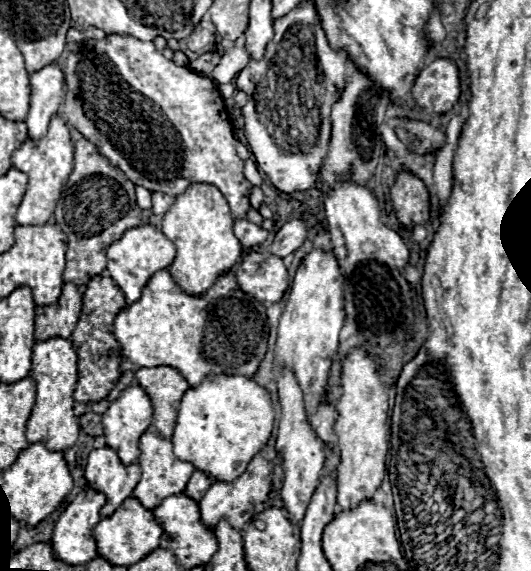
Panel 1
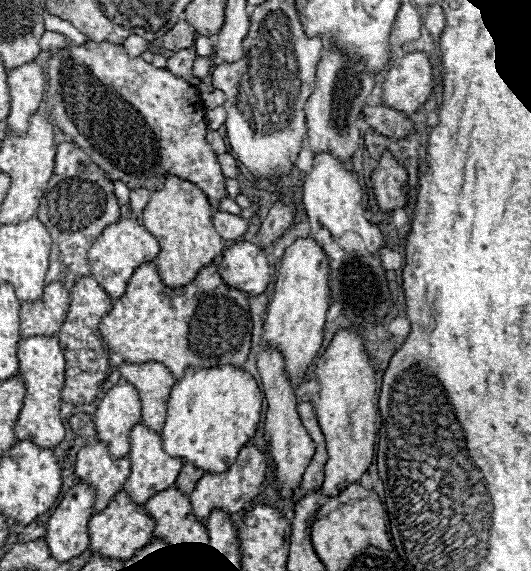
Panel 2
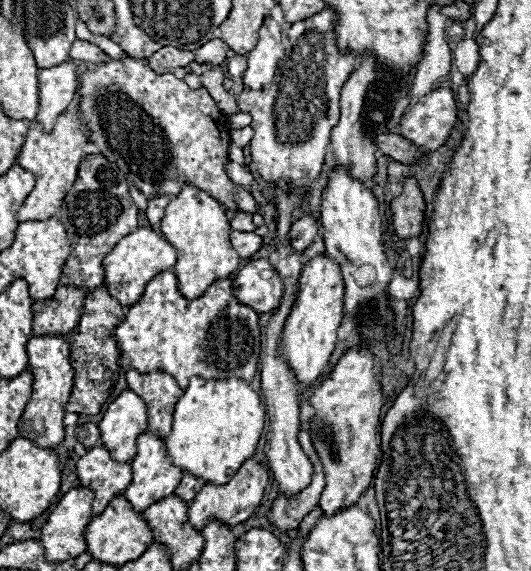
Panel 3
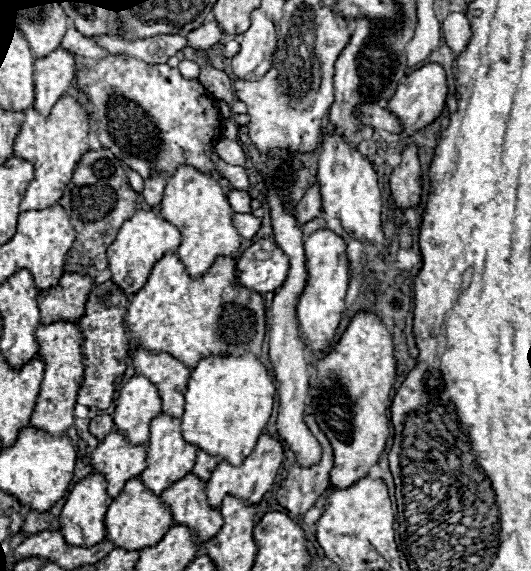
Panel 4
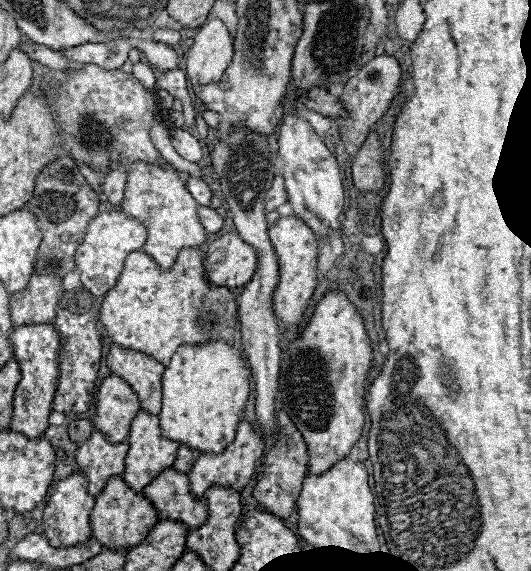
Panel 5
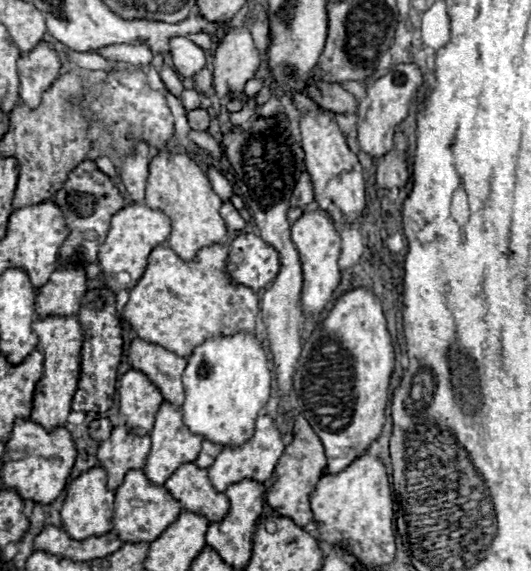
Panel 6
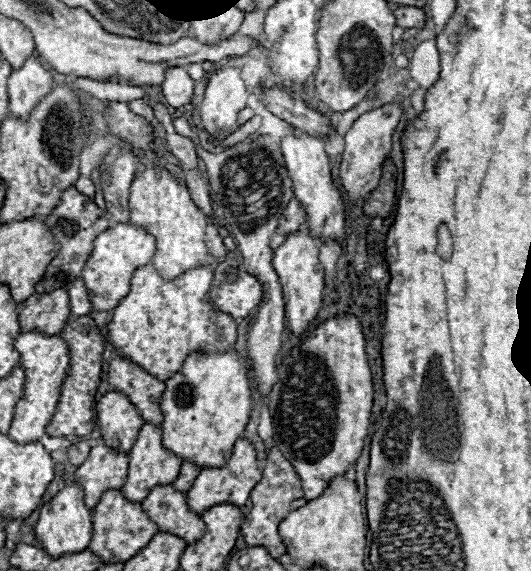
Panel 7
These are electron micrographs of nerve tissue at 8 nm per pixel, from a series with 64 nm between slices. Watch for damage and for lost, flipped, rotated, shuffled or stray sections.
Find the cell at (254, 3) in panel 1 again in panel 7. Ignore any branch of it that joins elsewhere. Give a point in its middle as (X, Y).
(226, 96)

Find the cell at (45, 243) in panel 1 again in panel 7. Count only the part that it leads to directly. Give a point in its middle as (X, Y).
(22, 250)

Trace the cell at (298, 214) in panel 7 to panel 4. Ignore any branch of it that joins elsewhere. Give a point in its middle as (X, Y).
(309, 208)

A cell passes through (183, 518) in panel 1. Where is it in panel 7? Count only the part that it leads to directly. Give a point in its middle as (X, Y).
(167, 505)

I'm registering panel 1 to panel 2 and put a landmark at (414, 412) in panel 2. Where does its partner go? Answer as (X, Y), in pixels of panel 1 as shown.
(427, 421)

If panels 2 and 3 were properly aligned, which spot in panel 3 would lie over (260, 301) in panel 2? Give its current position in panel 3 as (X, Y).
(271, 324)

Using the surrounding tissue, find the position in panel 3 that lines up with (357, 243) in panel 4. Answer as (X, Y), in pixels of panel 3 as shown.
(355, 265)

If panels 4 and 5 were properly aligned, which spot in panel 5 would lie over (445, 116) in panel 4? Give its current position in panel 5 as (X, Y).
(403, 103)

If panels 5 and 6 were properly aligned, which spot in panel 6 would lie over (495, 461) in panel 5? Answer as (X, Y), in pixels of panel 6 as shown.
(514, 468)

